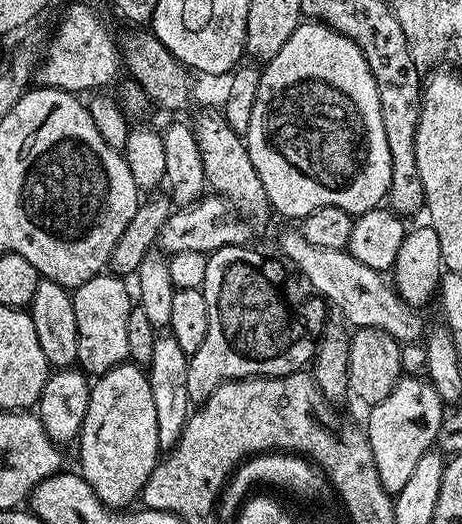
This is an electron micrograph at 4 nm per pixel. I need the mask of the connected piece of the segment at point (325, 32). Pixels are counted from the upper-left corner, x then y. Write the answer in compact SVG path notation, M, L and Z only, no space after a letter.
M313 19L299 24L296 31L276 51L271 61L265 62L259 79L259 90L256 91L255 106L252 107L251 121L244 134L244 144L248 155L252 159L252 167L256 167L256 175L260 175L260 183L264 183L266 198L270 200L270 209L278 212L282 217L301 219L320 207L340 207L344 211L355 215L367 213L369 209L379 208L387 200L392 183L392 151L388 151L388 135L384 133L384 119L380 109L380 91L360 47L343 33L338 33L328 25Z

